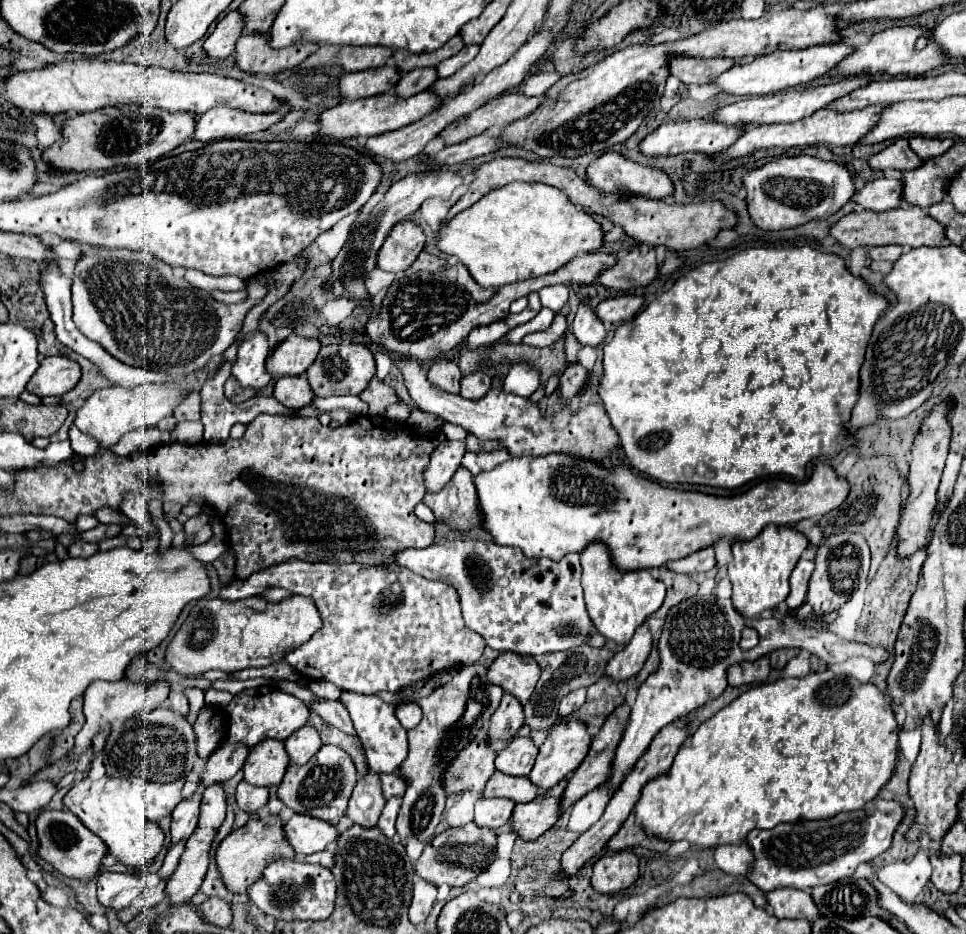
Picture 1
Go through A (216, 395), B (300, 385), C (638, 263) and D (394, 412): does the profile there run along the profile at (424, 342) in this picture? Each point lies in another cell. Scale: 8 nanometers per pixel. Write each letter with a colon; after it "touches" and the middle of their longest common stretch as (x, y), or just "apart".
A: apart
B: apart
C: touches (609, 267)
D: apart

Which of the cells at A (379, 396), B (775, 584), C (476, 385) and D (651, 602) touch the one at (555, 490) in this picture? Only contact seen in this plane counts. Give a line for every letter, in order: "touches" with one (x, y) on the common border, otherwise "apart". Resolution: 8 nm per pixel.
A: apart
B: touches (762, 529)
C: apart
D: touches (611, 560)

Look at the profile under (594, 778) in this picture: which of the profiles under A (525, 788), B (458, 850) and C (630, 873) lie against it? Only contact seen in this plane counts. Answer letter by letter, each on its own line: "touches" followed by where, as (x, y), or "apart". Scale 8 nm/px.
A: apart
B: apart
C: apart

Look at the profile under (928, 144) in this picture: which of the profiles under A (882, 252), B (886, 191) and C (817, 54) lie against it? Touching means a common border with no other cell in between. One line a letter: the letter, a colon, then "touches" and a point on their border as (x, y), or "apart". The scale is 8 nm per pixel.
A: apart
B: apart
C: apart

